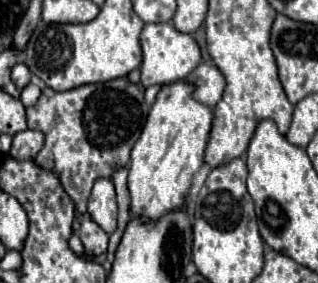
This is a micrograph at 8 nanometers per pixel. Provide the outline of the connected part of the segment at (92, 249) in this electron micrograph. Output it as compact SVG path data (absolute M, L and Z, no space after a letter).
M88 216L82 220L80 240L82 240L86 252L90 252L90 254L94 254L94 256L100 256L100 254L106 252L108 234L106 234L92 218L88 218Z

